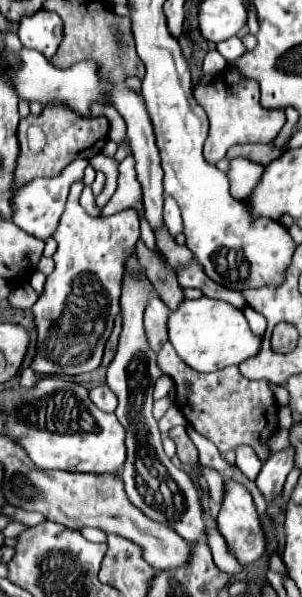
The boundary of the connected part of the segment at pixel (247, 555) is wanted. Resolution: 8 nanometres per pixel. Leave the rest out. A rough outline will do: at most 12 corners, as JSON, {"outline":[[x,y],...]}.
{"outline":[[224,481],[218,531],[240,565],[262,557],[252,495]]}

